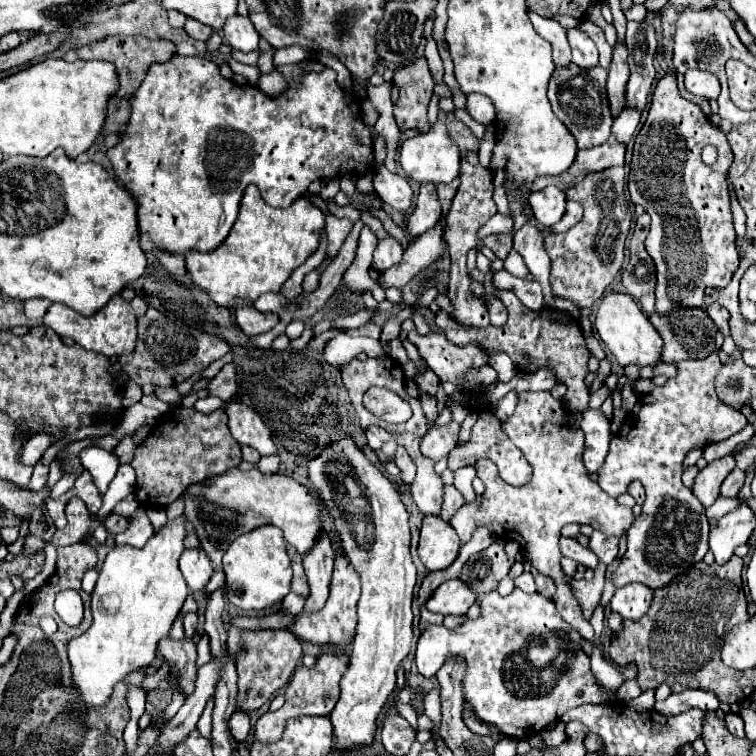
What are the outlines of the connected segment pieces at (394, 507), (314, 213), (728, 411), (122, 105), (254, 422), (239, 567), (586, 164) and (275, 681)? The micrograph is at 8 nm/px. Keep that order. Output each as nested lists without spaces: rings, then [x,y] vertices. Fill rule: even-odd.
[[[343,433],[343,437],[337,443],[329,443],[313,461],[307,463],[309,469],[309,481],[317,493],[317,497],[323,501],[327,513],[331,515],[335,529],[341,537],[343,549],[347,549],[349,561],[361,575],[363,593],[357,603],[357,635],[351,647],[351,661],[345,671],[345,677],[341,679],[341,697],[331,711],[331,723],[335,729],[335,741],[339,749],[351,749],[359,745],[369,745],[375,735],[377,727],[377,715],[381,707],[387,703],[389,695],[395,689],[395,673],[399,663],[409,655],[411,637],[413,637],[413,587],[417,583],[417,569],[413,565],[411,553],[409,553],[409,541],[411,541],[411,529],[409,529],[409,515],[405,511],[405,505],[401,501],[399,491],[395,485],[363,455],[359,445],[349,433]]]
[[[249,185],[243,193],[243,199],[239,203],[239,215],[235,225],[231,227],[227,239],[215,247],[213,251],[201,253],[201,251],[187,251],[185,253],[185,267],[187,273],[191,275],[193,283],[199,285],[201,289],[207,291],[207,295],[221,307],[227,307],[233,297],[245,297],[255,301],[259,295],[267,291],[279,291],[281,285],[289,279],[289,275],[319,247],[319,233],[325,227],[325,217],[321,209],[313,207],[307,197],[295,199],[289,207],[285,209],[275,209],[269,207],[255,185]]]
[[[713,353],[705,359],[697,359],[697,361],[693,361],[693,359],[681,361],[681,363],[677,363],[677,369],[679,369],[679,375],[669,379],[663,387],[655,387],[651,393],[637,397],[637,403],[629,411],[623,427],[611,437],[609,455],[603,463],[603,467],[599,469],[599,487],[611,497],[617,498],[618,495],[626,492],[628,476],[639,479],[647,493],[645,503],[643,503],[643,513],[629,527],[627,551],[623,555],[619,569],[613,575],[617,587],[633,583],[633,581],[639,581],[651,589],[665,587],[681,571],[689,569],[693,563],[699,563],[703,559],[703,555],[709,549],[709,545],[707,545],[709,527],[707,527],[707,517],[705,517],[703,505],[691,493],[691,489],[687,489],[681,481],[683,459],[689,453],[689,449],[695,447],[697,443],[709,445],[715,441],[723,441],[723,439],[739,433],[747,423],[747,417],[739,409],[727,405],[725,401],[721,401],[717,397],[715,377],[721,369],[721,361],[719,361],[717,353]]]
[[[115,35],[115,37],[107,37],[103,41],[97,41],[97,43],[91,43],[91,45],[85,45],[85,47],[79,47],[77,49],[77,57],[79,59],[85,59],[85,61],[91,61],[91,59],[103,59],[103,61],[109,61],[115,65],[115,71],[119,75],[119,89],[117,93],[107,101],[107,119],[105,119],[105,131],[107,133],[109,129],[111,131],[117,131],[117,125],[115,125],[115,119],[111,117],[113,111],[119,111],[119,123],[127,123],[129,119],[129,97],[133,95],[133,91],[141,85],[147,69],[151,63],[155,61],[167,61],[169,57],[175,55],[175,45],[171,41],[165,41],[165,39],[145,39],[145,37],[123,37],[123,35]]]
[[[227,403],[229,429],[239,445],[251,445],[261,455],[275,455],[275,443],[271,441],[271,431],[263,419],[243,403]]]
[[[263,525],[239,535],[223,555],[227,599],[241,609],[267,609],[289,593],[291,561],[283,533],[273,525]]]
[[[611,135],[601,147],[585,149],[577,153],[577,159],[569,171],[565,171],[559,177],[541,177],[537,183],[533,183],[533,191],[545,189],[547,185],[555,185],[561,191],[567,191],[575,183],[579,183],[583,177],[587,177],[593,171],[603,171],[609,167],[621,167],[625,163],[625,145],[617,143]],[[567,183],[567,187],[565,187]]]
[[[263,629],[255,633],[245,633],[243,641],[247,649],[237,659],[237,673],[239,673],[237,705],[243,711],[253,711],[259,709],[263,703],[267,703],[277,689],[289,683],[291,675],[297,669],[297,663],[301,663],[303,651],[301,641],[287,629]]]

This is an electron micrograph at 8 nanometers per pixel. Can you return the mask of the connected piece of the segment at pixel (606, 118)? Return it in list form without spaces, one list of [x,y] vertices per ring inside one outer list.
[[[569,63],[565,67],[555,69],[549,81],[547,97],[553,105],[555,115],[569,127],[569,131],[581,127],[611,127],[613,115],[609,109],[609,99],[605,95],[605,81],[607,81],[607,71],[599,65],[583,69],[577,67],[575,63]]]

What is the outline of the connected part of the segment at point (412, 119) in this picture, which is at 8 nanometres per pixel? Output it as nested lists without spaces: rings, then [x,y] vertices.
[[[421,57],[407,67],[395,69],[393,83],[399,89],[399,99],[395,105],[395,119],[399,129],[417,129],[419,133],[425,133],[429,129],[427,107],[435,87],[427,59]]]

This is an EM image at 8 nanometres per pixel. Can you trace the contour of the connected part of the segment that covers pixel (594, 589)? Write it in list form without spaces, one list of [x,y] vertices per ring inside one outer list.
[[[599,563],[597,569],[595,569],[595,577],[593,581],[585,581],[585,579],[571,579],[571,587],[581,603],[581,609],[583,609],[583,615],[585,619],[591,619],[591,613],[593,609],[597,607],[599,599],[601,599],[601,593],[603,593],[603,583],[605,583],[605,571],[607,571],[607,565],[605,563]]]

